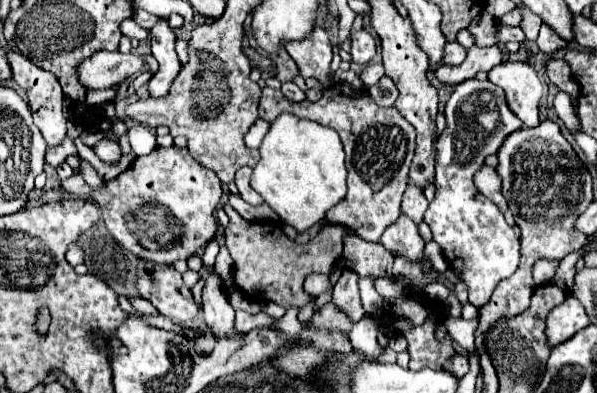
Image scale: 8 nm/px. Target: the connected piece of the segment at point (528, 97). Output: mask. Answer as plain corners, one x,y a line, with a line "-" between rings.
504,61
488,73
488,79
506,91
506,101
516,117
522,119
524,127
536,127
540,123
538,101
542,97
542,81
532,65

